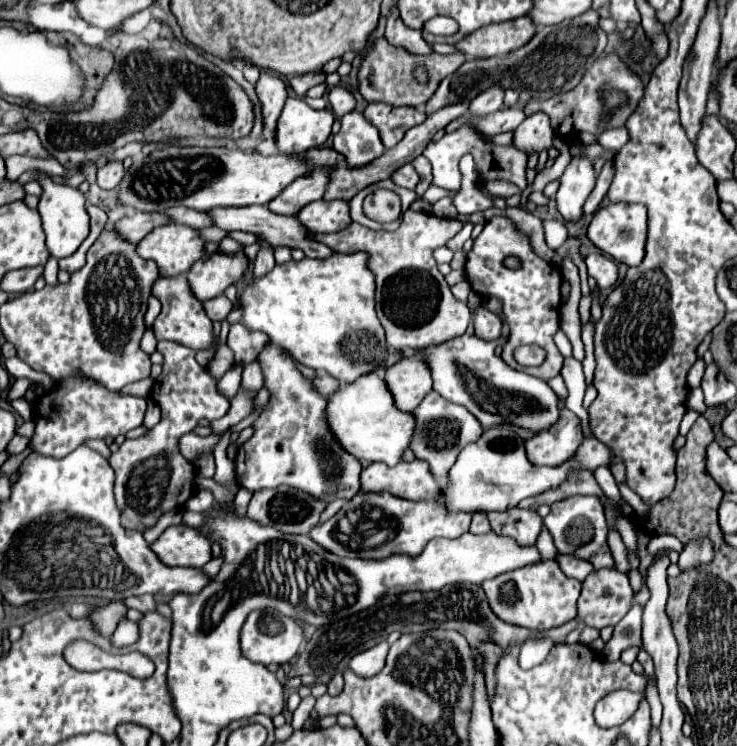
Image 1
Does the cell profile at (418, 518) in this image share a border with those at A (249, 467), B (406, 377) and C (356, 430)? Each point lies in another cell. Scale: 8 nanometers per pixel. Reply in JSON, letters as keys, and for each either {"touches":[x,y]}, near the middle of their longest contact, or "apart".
{"A":{"touches":[354,495]},"B":"apart","C":"apart"}

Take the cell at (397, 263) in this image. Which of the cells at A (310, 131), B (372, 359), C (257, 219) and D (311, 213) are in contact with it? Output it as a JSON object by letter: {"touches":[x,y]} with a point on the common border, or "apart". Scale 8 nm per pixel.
{"A":"apart","B":{"touches":[374,290]},"C":{"touches":[323,243]},"D":{"touches":[332,232]}}

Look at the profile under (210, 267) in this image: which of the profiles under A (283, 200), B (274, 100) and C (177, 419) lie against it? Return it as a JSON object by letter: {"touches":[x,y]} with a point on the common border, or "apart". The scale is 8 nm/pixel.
{"A":"apart","B":"apart","C":"apart"}

